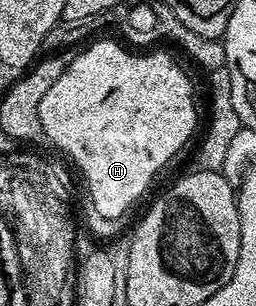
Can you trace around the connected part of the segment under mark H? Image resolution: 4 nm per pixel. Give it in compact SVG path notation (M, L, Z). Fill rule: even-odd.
M95 41L85 44L79 50L81 53L76 58L73 56L69 60L66 71L62 71L62 76L50 86L50 91L46 91L46 96L42 99L42 107L38 107L38 115L42 119L42 131L45 138L49 142L52 140L80 168L79 176L81 178L91 179L94 203L100 204L101 211L119 211L119 209L124 209L126 203L135 206L138 201L136 197L142 196L151 187L156 172L191 139L192 132L196 129L196 101L192 98L191 79L180 70L179 63L171 61L166 54L146 53L150 51L134 51L138 53L131 53L130 50L123 49L116 41Z

